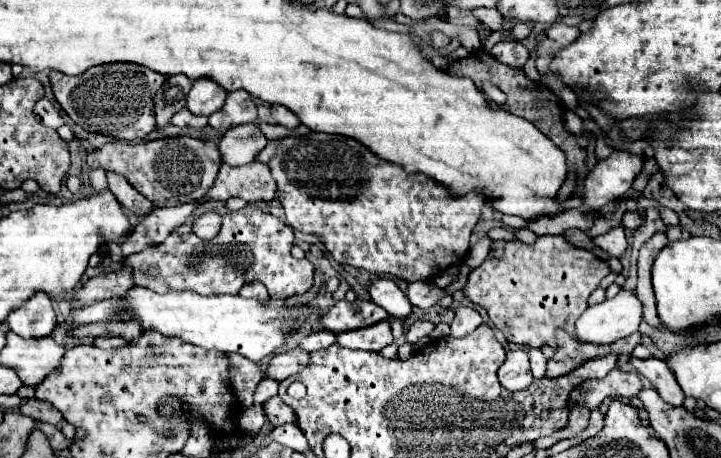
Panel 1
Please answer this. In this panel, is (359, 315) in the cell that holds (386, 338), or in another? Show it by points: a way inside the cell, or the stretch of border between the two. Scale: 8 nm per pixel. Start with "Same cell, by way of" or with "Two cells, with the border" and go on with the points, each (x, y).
Two cells, with the border (336, 334), (370, 327), (375, 325), (375, 323), (390, 319)

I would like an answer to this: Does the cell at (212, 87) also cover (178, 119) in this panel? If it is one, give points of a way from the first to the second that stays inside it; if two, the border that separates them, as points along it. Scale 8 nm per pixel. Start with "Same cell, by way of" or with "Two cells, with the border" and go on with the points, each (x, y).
Two cells, with the border (186, 108), (189, 109), (189, 111), (191, 111), (193, 115), (207, 116), (208, 118)

